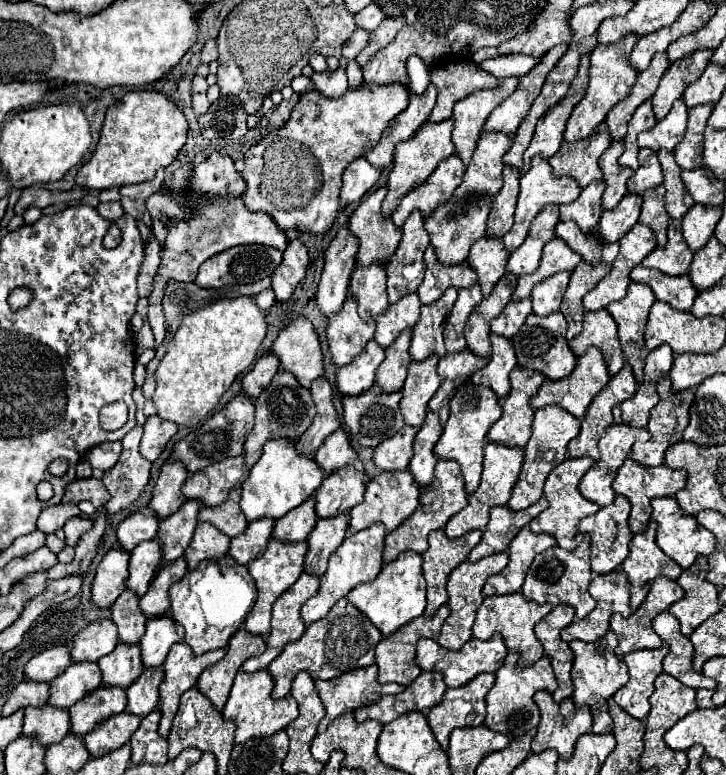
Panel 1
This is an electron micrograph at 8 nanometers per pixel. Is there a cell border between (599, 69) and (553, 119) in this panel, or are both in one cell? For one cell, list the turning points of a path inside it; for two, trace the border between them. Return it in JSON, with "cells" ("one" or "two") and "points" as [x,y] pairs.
{"cells":"two","points":[[563,143],[563,135],[568,118],[572,110],[574,110],[574,106],[579,104],[580,100],[584,97],[588,87],[589,55]]}

